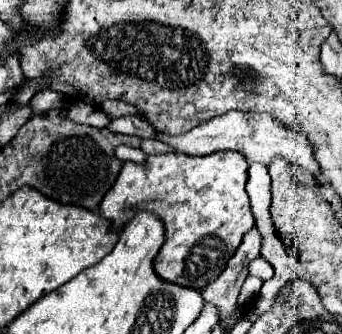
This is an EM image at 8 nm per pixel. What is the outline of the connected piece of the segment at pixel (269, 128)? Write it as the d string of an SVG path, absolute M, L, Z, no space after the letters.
M230 111L230 113L208 119L208 121L196 125L194 129L190 129L188 133L182 133L182 135L164 135L162 131L156 131L156 139L168 143L174 151L186 153L186 155L210 155L216 151L232 149L232 151L242 153L248 163L258 161L258 163L268 165L270 159L282 155L292 163L292 167L310 169L310 173L314 173L314 175L320 173L308 139L304 135L298 135L298 131L286 129L282 123L278 123L276 119L272 119L266 113Z

